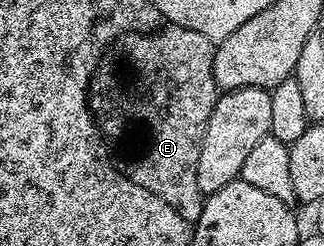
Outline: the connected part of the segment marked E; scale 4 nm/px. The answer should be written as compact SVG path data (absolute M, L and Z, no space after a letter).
M170 24L146 34L125 34L122 38L115 39L107 47L103 57L99 60L99 67L96 68L91 76L89 87L89 105L92 115L104 139L108 143L115 142L116 151L114 150L114 153L117 155L117 162L123 171L123 175L131 180L133 184L139 184L141 188L145 188L145 192L153 192L153 196L161 196L161 200L165 200L165 204L169 204L186 222L192 224L201 216L201 208L205 201L205 195L203 195L201 188L197 184L197 156L201 152L201 140L205 136L209 116L213 116L213 108L217 104L221 93L219 85L215 82L215 77L213 76L215 48L216 43L210 42L205 36L201 36L201 32L193 32L189 28L181 28Z

